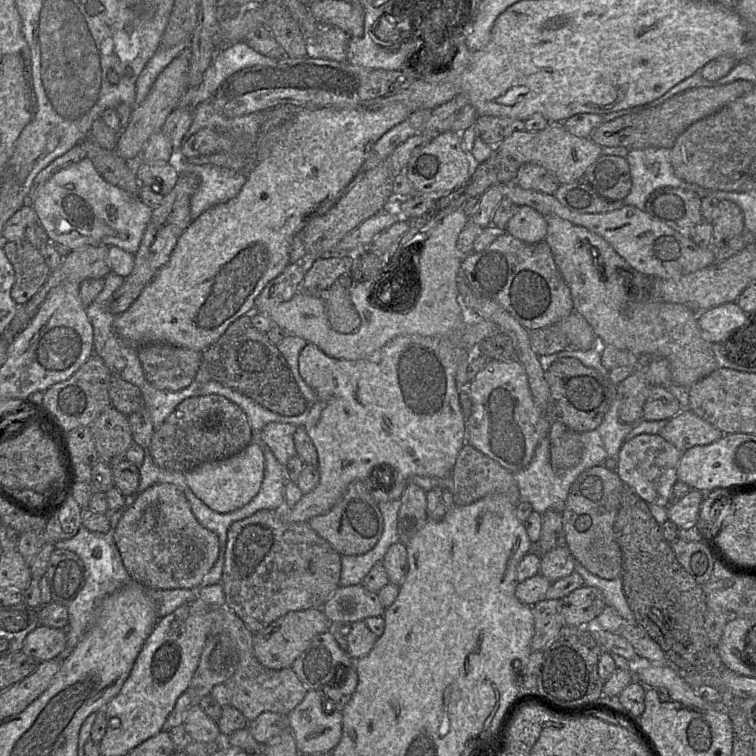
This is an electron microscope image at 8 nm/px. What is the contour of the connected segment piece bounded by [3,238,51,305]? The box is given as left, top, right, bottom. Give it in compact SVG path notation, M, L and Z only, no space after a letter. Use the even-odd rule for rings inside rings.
M25 238L8 241L3 250L15 273L11 297L22 305L44 285L51 271L40 251Z

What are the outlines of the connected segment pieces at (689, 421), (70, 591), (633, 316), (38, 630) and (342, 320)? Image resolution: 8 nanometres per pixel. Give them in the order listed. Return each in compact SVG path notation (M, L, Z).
M682 409L670 418L659 435L680 451L719 440L724 433L690 409Z
M54 548L45 575L51 600L67 607L84 585L85 567L74 552Z
M556 215L545 217L548 224L545 241L549 244L555 263L570 289L574 311L589 323L600 345L614 346L637 356L662 356L670 364L671 381L687 388L718 368L713 343L705 338L695 311L685 305L652 300L651 278L632 268L601 236Z
M38 625L26 635L21 650L43 662L56 658L64 650L66 641L66 628Z
M336 281L323 295L327 307L328 321L333 329L342 333L352 333L359 325L349 290Z

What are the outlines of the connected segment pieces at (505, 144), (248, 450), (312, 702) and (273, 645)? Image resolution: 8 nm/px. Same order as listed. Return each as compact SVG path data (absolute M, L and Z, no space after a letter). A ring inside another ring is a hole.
M550 122L544 130L539 132L528 132L524 130L512 133L500 145L495 147L495 151L498 154L514 159L521 165L533 163L543 166L554 174L558 182L562 185L572 183L583 177L588 167L602 155L601 147L606 146L599 146L590 138L581 138L571 134L561 122Z
M252 441L241 452L229 458L207 462L185 473L191 491L204 504L219 513L233 512L249 503L259 492L264 479L263 447Z
M308 690L304 699L287 715L297 748L301 754L333 751L342 737L343 714L326 701L320 690Z
M320 608L288 612L264 629L254 633L253 648L255 656L264 667L269 669L280 670L292 667L294 661L315 636L329 631L330 623L330 620Z

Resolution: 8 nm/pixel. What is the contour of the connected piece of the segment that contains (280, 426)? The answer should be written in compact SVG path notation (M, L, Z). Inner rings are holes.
M270 422L260 432L261 442L268 447L283 466L297 455L294 434L296 426L287 423Z

